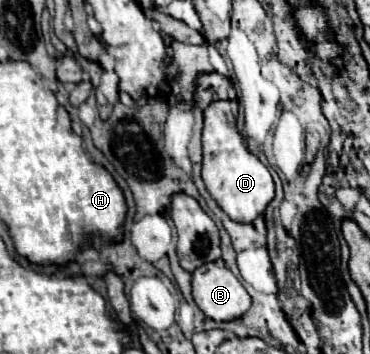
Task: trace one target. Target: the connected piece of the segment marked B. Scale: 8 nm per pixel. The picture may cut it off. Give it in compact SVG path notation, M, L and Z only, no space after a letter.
M205 263L193 273L193 299L213 321L235 321L251 307L251 297L223 263Z

